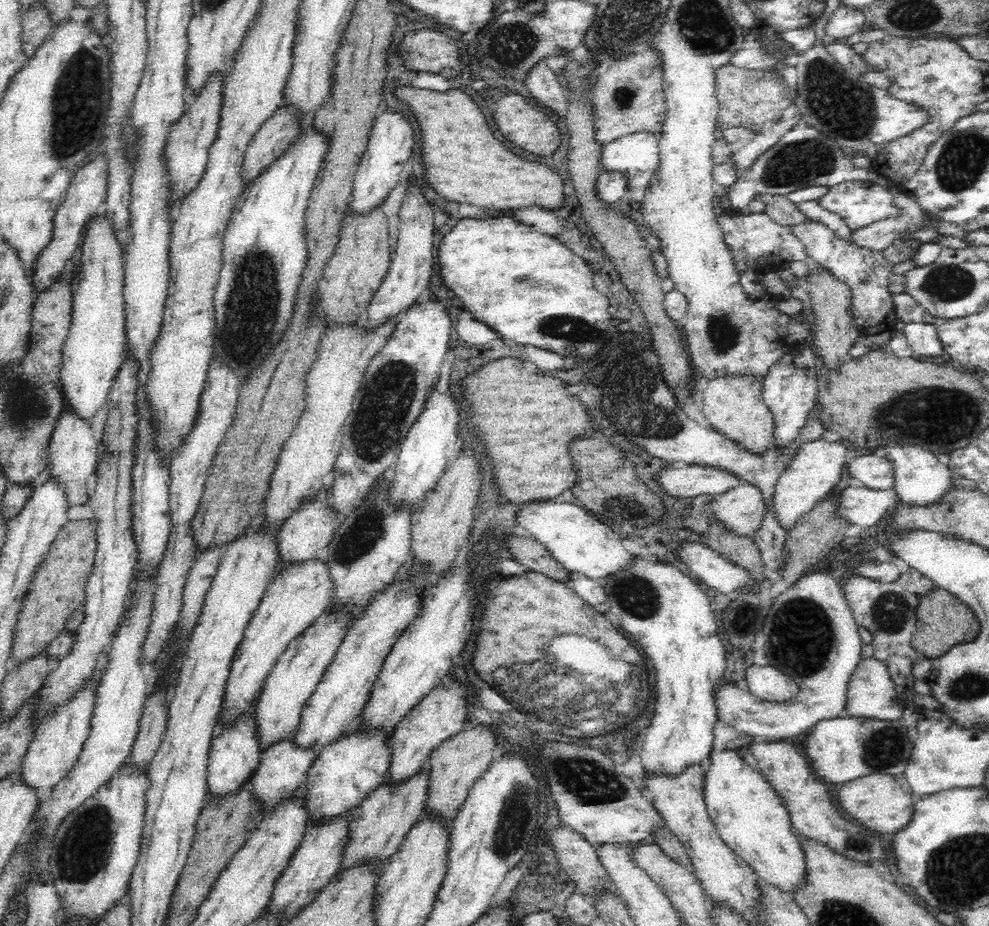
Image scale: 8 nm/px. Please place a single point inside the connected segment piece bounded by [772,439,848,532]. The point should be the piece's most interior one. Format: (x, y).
(812, 475)

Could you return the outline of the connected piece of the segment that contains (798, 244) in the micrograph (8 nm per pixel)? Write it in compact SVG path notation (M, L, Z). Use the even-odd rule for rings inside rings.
M726 210L717 218L724 233L724 241L732 249L736 261L736 269L742 274L744 270L752 268L756 273L767 271L770 267L782 267L794 260L806 260L807 250L802 241L794 234L794 227L774 222L768 213L751 213L742 216L736 212ZM765 258L769 265L760 265L759 259Z

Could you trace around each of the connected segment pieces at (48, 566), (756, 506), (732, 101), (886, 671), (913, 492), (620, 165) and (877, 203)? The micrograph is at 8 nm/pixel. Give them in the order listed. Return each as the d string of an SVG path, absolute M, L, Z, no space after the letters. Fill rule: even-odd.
M93 519L70 520L56 535L50 550L40 563L25 595L13 634L11 662L19 665L48 646L65 628L65 622L86 600L86 587L92 574L97 551L97 528Z
M744 482L725 492L710 503L709 512L714 513L726 527L741 535L756 532L768 511L762 489Z
M726 65L716 70L716 92L720 103L717 122L722 131L741 127L750 133L761 133L766 126L782 118L782 112L794 103L796 87L790 88L782 74L776 71L748 70Z
M876 657L863 658L858 663L848 684L848 714L880 720L896 720L902 717L903 705L897 696L896 683L890 676L891 669Z
M894 444L894 448L888 448L888 457L892 459L896 472L893 489L898 493L900 500L910 506L927 507L936 504L942 496L947 495L955 487L952 482L953 471L949 466L942 464L936 454L922 447Z
M637 132L606 142L602 146L604 170L628 173L628 190L644 192L659 163L660 134Z
M848 180L831 186L819 201L826 209L839 214L852 230L897 215L892 194L867 180Z

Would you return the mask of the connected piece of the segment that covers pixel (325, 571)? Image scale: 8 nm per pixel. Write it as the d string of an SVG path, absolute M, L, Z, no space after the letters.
M318 558L288 563L284 570L272 577L234 655L218 728L249 707L288 643L329 607L334 596L336 583L332 579L330 565Z

